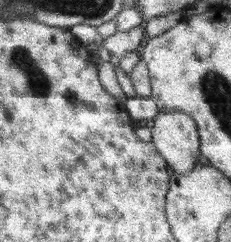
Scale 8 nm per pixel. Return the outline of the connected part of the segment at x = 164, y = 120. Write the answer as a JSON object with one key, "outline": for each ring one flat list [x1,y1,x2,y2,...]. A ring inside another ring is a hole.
{"outline":[[177,110,158,111,152,121,150,143,172,171,189,173,200,156,194,121]]}

